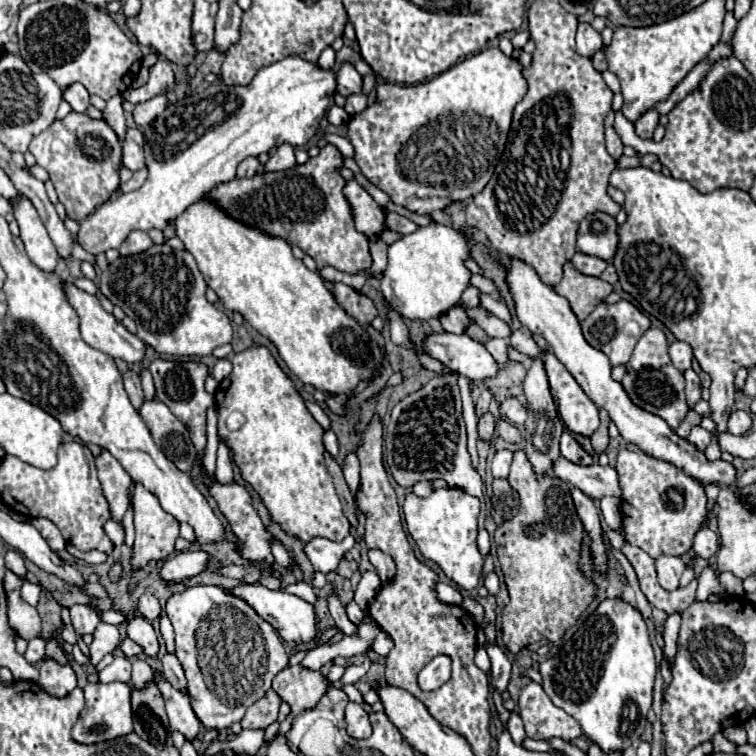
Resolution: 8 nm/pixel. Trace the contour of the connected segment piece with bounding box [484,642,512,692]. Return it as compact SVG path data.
M486 642L484 644L486 652L488 652L488 658L492 662L492 672L490 672L490 682L496 690L500 692L506 692L506 686L508 686L508 680L510 680L510 670L512 670L512 664L508 660L508 656L504 654L504 650L498 648L496 642Z

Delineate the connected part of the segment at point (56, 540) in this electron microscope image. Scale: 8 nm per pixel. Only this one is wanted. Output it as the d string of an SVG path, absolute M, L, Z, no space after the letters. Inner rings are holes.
M32 518L30 524L42 534L42 538L48 542L48 546L54 550L54 552L62 552L66 548L66 540L62 538L60 530L56 524L52 524L50 520L46 518Z

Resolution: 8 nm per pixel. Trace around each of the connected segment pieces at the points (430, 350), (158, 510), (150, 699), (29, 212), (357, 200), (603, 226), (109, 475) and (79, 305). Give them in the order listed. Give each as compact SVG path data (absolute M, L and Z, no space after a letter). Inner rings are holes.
M432 332L424 336L422 348L434 360L476 382L494 376L498 370L490 352L468 334L456 336L448 332Z
M140 484L134 486L134 500L132 502L134 502L134 528L136 528L134 554L132 554L134 568L144 566L148 560L168 558L174 552L174 540L178 538L178 520L172 518L168 512L164 512L158 498Z
M148 682L144 690L132 688L132 714L134 732L156 748L172 746L172 726L168 722L164 700L154 682Z
M22 198L14 206L14 216L20 226L20 238L26 246L26 252L30 260L44 272L54 272L60 254L56 254L56 246L52 246L52 240L48 238L48 232L44 230L44 224L40 222L40 216L32 202L28 198Z
M350 180L346 184L344 194L346 194L346 198L354 210L356 228L370 238L380 236L384 230L384 220L386 220L384 208L380 208L374 202L374 198L356 180Z
M594 212L588 214L578 228L578 242L576 250L582 254L598 256L602 260L612 260L616 246L618 246L618 236L616 236L616 220L604 212Z
M102 450L96 456L96 470L98 478L104 490L104 498L108 500L110 506L110 516L116 522L122 522L130 500L128 500L128 488L132 484L130 474L120 466L120 462L108 454L108 450Z
M64 282L64 290L66 290L66 296L68 296L68 302L72 304L72 308L78 312L80 316L80 334L84 338L84 342L88 342L92 348L104 352L104 354L110 354L112 358L120 358L128 364L140 364L146 356L146 344L132 332L128 332L124 328L124 324L120 320L114 318L114 314L108 314L96 296L90 296L82 290L78 290L74 284L68 284Z

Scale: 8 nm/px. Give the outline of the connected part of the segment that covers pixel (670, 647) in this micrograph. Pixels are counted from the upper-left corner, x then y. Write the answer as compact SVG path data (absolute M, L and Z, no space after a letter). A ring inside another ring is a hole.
M680 612L676 614L670 614L666 618L666 624L664 624L664 654L674 660L674 654L676 654L676 640L678 640L678 630L680 630Z

